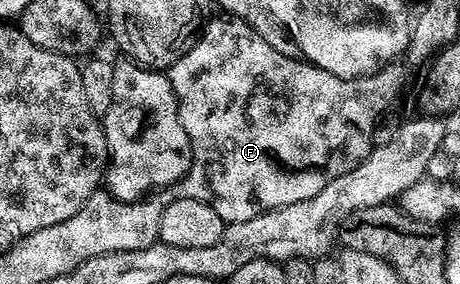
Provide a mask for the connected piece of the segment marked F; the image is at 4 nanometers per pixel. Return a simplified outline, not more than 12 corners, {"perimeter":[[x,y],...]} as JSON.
{"perimeter":[[209,19],[166,72],[171,189],[225,225],[372,153],[402,63],[353,80]]}

